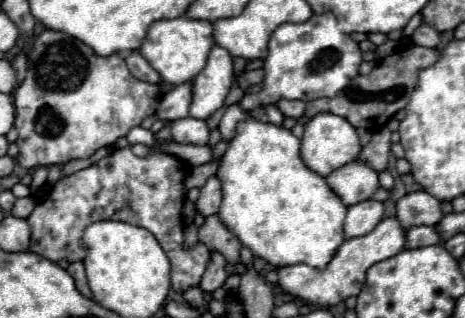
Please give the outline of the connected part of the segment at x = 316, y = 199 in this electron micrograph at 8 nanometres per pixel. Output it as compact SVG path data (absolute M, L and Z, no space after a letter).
M240 122L216 176L222 180L224 194L220 220L272 266L308 264L322 270L346 240L342 230L346 206L326 180L302 162L300 140L284 126Z

